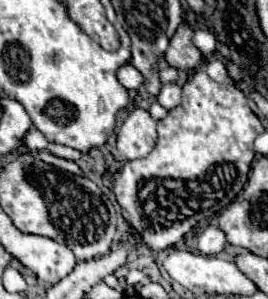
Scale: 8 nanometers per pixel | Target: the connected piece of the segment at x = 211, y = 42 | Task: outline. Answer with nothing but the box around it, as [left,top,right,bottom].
[193,30,215,54]

